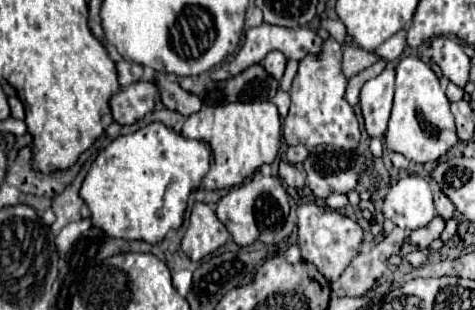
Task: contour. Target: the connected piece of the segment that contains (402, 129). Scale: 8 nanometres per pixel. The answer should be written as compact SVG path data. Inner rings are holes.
M419 56L401 58L395 66L395 100L385 134L387 150L399 152L411 162L425 164L439 160L439 156L447 154L457 142L459 138L449 110L449 100L441 90L435 72Z

